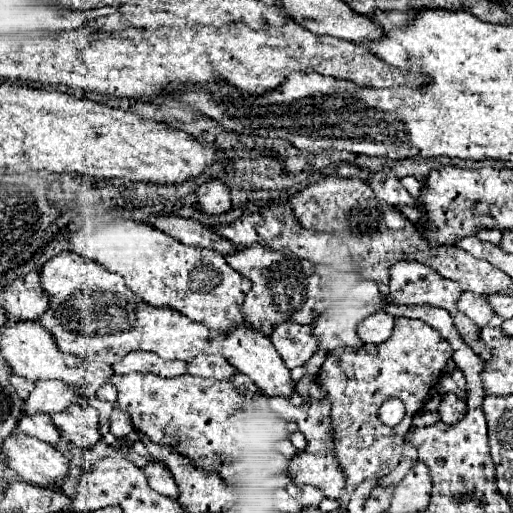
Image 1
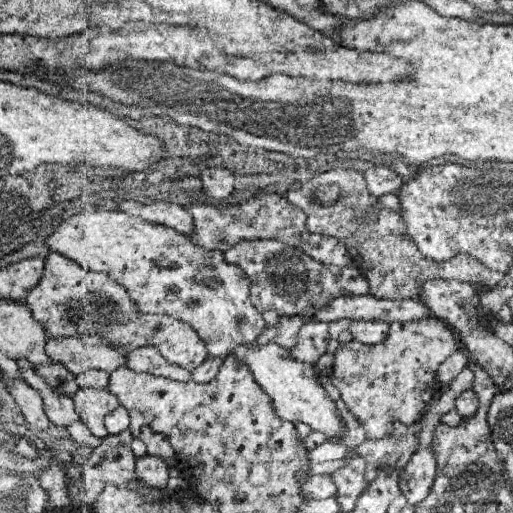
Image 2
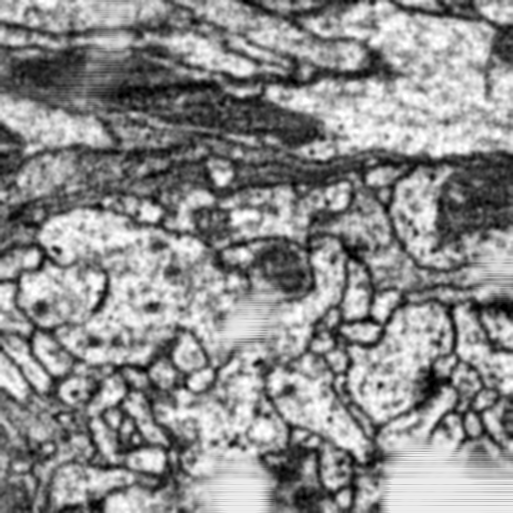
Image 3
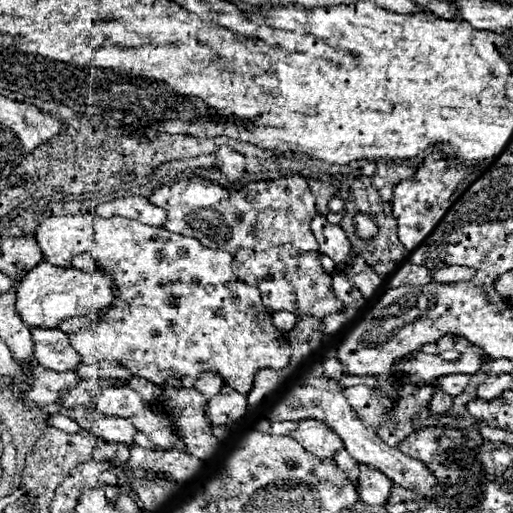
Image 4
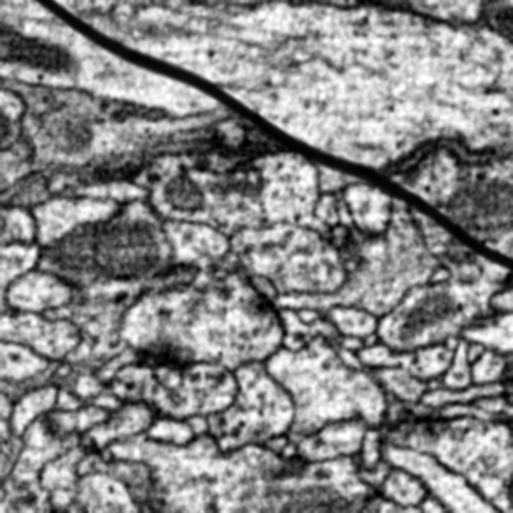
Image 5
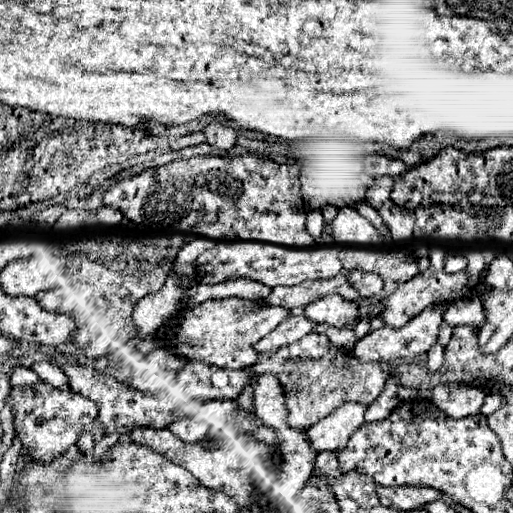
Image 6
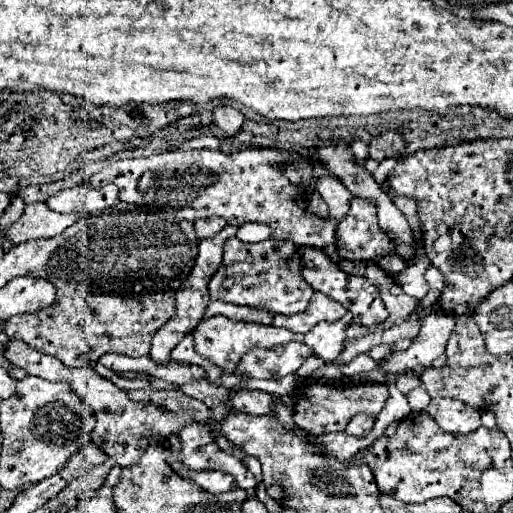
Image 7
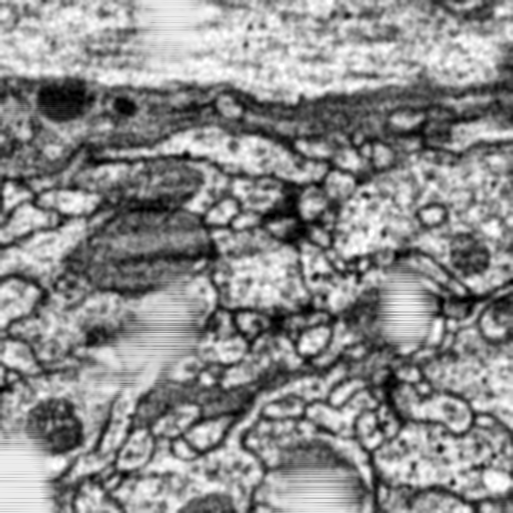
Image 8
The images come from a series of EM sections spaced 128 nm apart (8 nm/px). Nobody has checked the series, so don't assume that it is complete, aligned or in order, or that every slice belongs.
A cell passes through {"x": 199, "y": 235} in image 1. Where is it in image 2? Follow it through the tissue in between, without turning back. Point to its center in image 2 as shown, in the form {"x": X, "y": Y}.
{"x": 168, "y": 215}

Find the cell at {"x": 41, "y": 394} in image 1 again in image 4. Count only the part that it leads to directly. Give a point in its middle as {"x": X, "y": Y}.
{"x": 51, "y": 347}

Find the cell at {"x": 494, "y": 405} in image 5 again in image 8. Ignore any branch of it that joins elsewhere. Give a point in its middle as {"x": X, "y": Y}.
{"x": 440, "y": 407}

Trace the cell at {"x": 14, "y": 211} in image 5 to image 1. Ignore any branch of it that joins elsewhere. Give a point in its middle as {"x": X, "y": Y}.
{"x": 24, "y": 299}

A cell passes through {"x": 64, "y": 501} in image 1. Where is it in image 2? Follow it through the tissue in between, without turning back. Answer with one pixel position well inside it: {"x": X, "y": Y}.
{"x": 13, "y": 500}

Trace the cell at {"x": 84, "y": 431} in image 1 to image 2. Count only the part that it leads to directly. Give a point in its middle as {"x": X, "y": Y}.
{"x": 61, "y": 410}

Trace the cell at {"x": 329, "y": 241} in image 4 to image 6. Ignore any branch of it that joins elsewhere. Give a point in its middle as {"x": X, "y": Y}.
{"x": 316, "y": 222}

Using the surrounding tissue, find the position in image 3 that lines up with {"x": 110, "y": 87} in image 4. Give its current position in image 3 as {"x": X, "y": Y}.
{"x": 105, "y": 83}

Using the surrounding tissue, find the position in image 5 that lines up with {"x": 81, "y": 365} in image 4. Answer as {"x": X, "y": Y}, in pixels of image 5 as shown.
{"x": 75, "y": 352}

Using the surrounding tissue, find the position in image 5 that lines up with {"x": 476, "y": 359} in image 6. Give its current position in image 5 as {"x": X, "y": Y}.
{"x": 487, "y": 365}

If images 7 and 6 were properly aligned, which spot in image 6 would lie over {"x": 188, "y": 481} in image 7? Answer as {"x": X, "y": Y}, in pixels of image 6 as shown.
{"x": 193, "y": 472}

